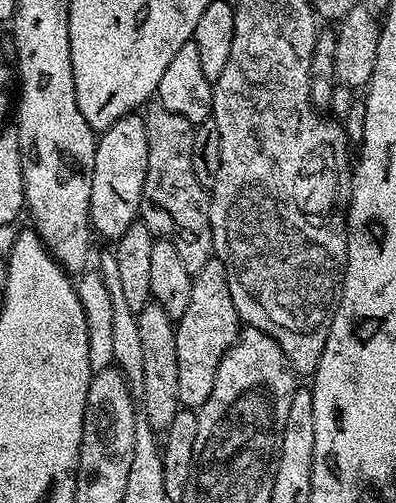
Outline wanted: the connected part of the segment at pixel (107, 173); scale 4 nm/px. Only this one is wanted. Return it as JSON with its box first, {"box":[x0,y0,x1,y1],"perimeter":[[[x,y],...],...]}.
{"box":[89,114,147,241],"perimeter":[[[140,114],[124,115],[115,125],[100,132],[95,149],[95,169],[91,177],[91,209],[89,221],[94,232],[103,238],[116,241],[132,223],[138,222],[143,197],[143,181],[147,177],[147,129]]]}

